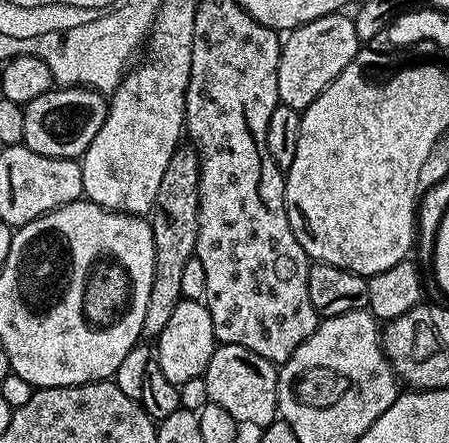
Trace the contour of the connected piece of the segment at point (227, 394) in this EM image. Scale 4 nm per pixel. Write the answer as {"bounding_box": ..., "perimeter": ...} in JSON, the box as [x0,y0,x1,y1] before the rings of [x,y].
{"bounding_box":[202,344,279,427],"perimeter":[[[220,344],[213,351],[213,359],[209,359],[209,367],[202,378],[207,388],[208,402],[217,407],[225,407],[225,411],[229,411],[229,415],[233,415],[233,419],[237,419],[240,426],[266,427],[277,420],[279,371],[276,362],[265,359],[245,347]]]}

